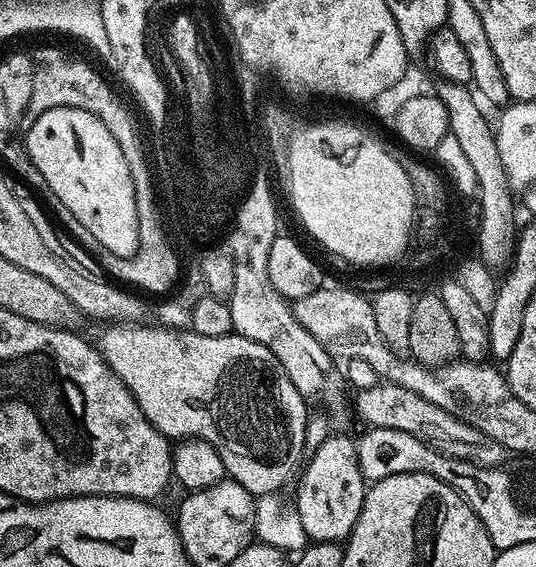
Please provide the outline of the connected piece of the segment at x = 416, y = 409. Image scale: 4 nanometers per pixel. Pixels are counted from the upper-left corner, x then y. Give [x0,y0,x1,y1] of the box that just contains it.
[355,380,509,466]

